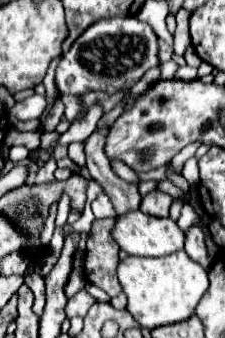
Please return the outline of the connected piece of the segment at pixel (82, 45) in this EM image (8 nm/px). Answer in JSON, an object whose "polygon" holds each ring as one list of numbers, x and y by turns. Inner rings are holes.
{"polygon":[[135,17,101,19,63,53,57,65,55,83,61,95,83,95,87,91,115,93,131,89,147,69,157,65,157,35,147,23,137,21]]}

